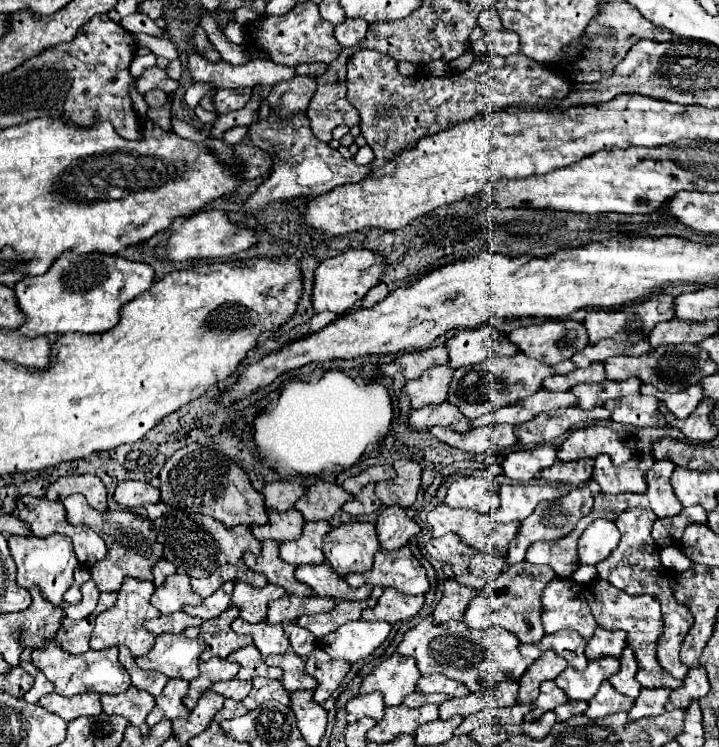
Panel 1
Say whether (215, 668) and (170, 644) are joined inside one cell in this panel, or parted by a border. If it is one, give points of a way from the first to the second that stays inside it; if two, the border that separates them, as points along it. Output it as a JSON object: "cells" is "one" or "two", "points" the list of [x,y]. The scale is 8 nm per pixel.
{"cells":"two","points":[[189,682],[191,682],[193,679],[196,679],[199,676],[200,671],[198,668],[198,664],[200,662]]}

